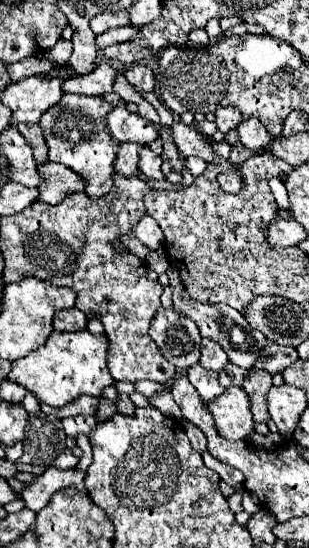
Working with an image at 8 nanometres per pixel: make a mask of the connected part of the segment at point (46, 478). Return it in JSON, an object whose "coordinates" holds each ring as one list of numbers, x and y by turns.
{"coordinates":[[49,467,29,487,25,487,21,493,17,493,17,497,23,499,27,509,37,513,49,505,49,499,53,497,53,493,57,493,69,485,75,485,79,491,85,491,83,479,85,479,85,471,79,471,79,469,63,471,57,467]]}

